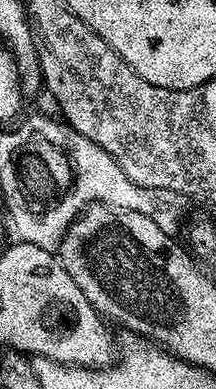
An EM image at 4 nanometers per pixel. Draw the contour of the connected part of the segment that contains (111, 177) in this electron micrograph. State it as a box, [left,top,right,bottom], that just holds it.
[50,127,187,236]

